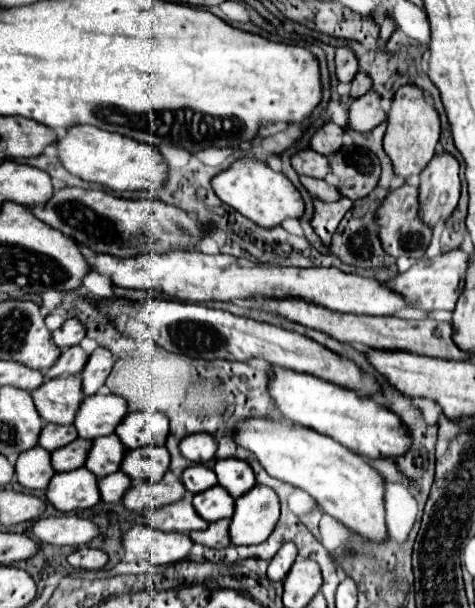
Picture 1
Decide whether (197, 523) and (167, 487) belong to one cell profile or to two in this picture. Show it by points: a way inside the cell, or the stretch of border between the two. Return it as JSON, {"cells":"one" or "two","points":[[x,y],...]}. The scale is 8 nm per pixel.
{"cells":"two","points":[[140,514],[143,511],[147,511],[147,509],[156,509],[160,508],[160,506],[177,502],[187,493]]}

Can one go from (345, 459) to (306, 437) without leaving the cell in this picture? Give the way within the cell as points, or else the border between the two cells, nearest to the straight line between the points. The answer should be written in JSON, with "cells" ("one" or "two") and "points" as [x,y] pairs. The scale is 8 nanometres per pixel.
{"cells":"one","points":[[327,447]]}

